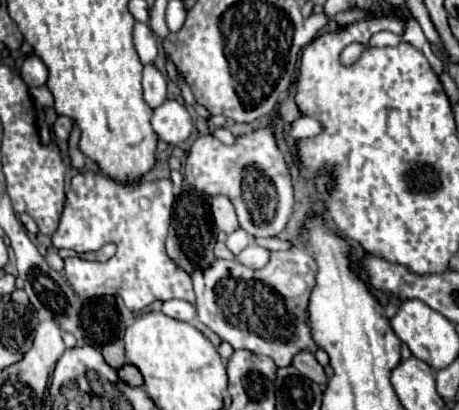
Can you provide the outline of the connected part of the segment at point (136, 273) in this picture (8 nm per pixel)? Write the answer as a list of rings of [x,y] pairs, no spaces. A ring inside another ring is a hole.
[[[86,170],[72,178],[66,198],[66,212],[60,220],[60,228],[52,236],[52,244],[56,248],[90,252],[100,250],[108,242],[118,246],[116,256],[112,256],[108,262],[88,262],[82,258],[64,260],[64,276],[82,300],[114,294],[120,296],[126,308],[134,314],[154,300],[180,298],[194,304],[190,276],[166,254],[164,248],[174,206],[172,182],[168,178],[154,182],[140,178],[122,184],[102,172]]]

